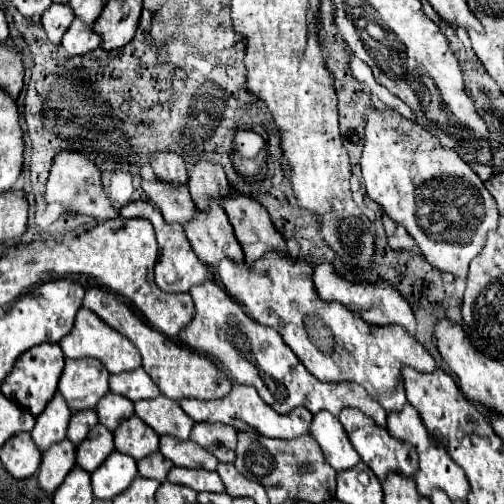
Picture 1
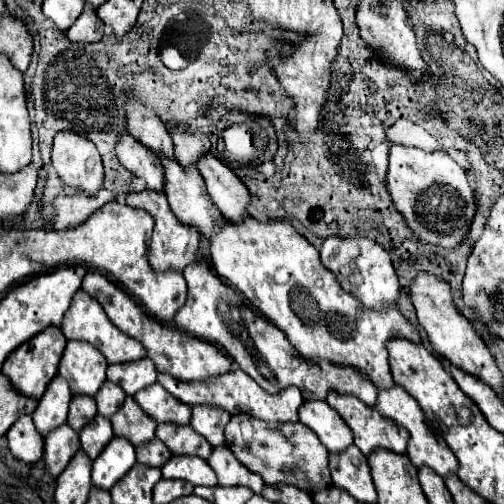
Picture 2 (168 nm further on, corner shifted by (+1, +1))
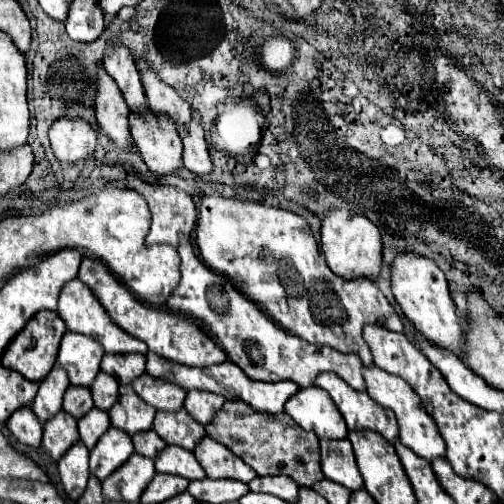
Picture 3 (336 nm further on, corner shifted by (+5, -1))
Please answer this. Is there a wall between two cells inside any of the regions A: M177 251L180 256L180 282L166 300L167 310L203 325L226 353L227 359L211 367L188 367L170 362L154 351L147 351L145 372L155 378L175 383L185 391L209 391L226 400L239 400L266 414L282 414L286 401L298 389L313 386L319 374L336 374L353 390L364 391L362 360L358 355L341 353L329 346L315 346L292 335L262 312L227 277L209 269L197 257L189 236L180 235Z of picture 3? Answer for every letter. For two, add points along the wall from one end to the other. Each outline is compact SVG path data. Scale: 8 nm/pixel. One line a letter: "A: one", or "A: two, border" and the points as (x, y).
A: two, border (227, 358), (253, 381), (288, 380), (301, 387)

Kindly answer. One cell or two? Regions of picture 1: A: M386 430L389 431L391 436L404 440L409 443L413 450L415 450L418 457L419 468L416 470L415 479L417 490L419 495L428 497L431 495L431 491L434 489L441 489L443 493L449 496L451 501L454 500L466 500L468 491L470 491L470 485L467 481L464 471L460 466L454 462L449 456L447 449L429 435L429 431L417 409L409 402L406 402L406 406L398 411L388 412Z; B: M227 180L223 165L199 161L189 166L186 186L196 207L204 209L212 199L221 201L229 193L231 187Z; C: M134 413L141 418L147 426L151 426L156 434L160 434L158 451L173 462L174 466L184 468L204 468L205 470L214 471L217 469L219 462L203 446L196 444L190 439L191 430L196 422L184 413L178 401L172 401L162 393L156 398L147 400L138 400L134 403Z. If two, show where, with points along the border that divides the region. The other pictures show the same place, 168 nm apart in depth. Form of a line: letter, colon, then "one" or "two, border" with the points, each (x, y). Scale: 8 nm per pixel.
A: one
B: one
C: two, border (160, 435), (170, 434), (183, 439), (189, 439)

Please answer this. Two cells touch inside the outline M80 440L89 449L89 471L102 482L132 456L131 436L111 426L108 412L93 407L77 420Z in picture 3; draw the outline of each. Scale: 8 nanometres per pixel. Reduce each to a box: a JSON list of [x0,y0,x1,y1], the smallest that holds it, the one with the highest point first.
[[77,406,111,450],[89,427,135,482]]

